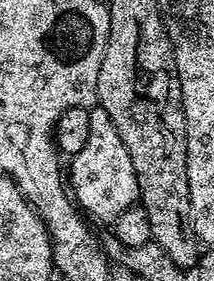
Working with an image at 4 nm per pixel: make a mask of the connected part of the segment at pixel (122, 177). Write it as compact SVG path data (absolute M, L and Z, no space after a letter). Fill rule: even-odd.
M93 108L90 112L90 139L86 139L86 147L82 147L82 151L71 158L70 189L74 194L75 204L93 222L114 223L118 215L137 204L140 188L134 175L134 163L130 163L130 151L126 151L125 134L120 133L119 127L112 122L111 115L100 108Z

